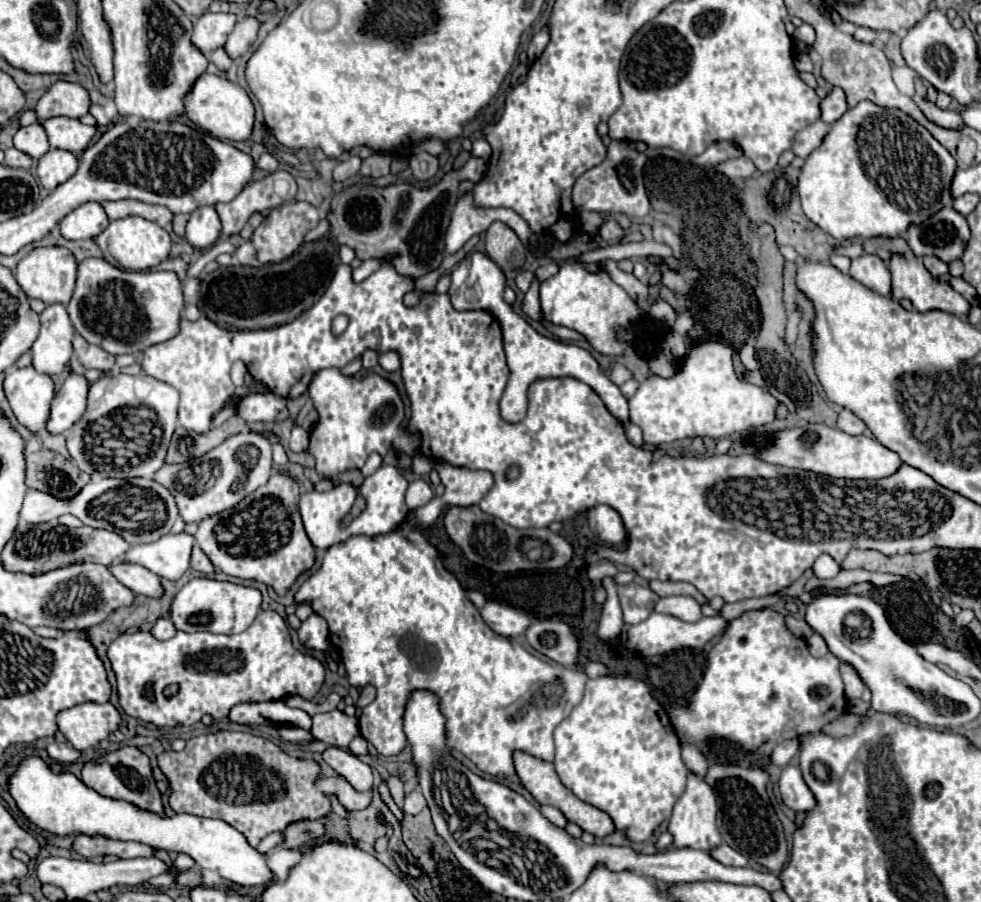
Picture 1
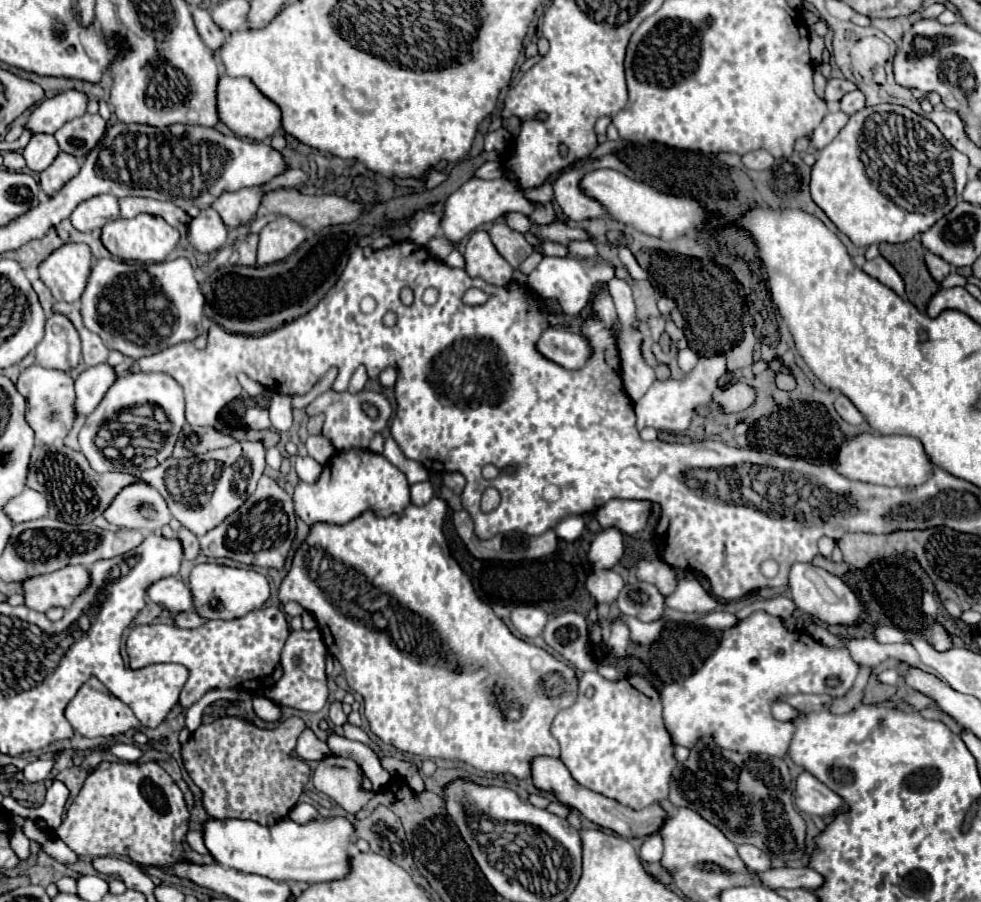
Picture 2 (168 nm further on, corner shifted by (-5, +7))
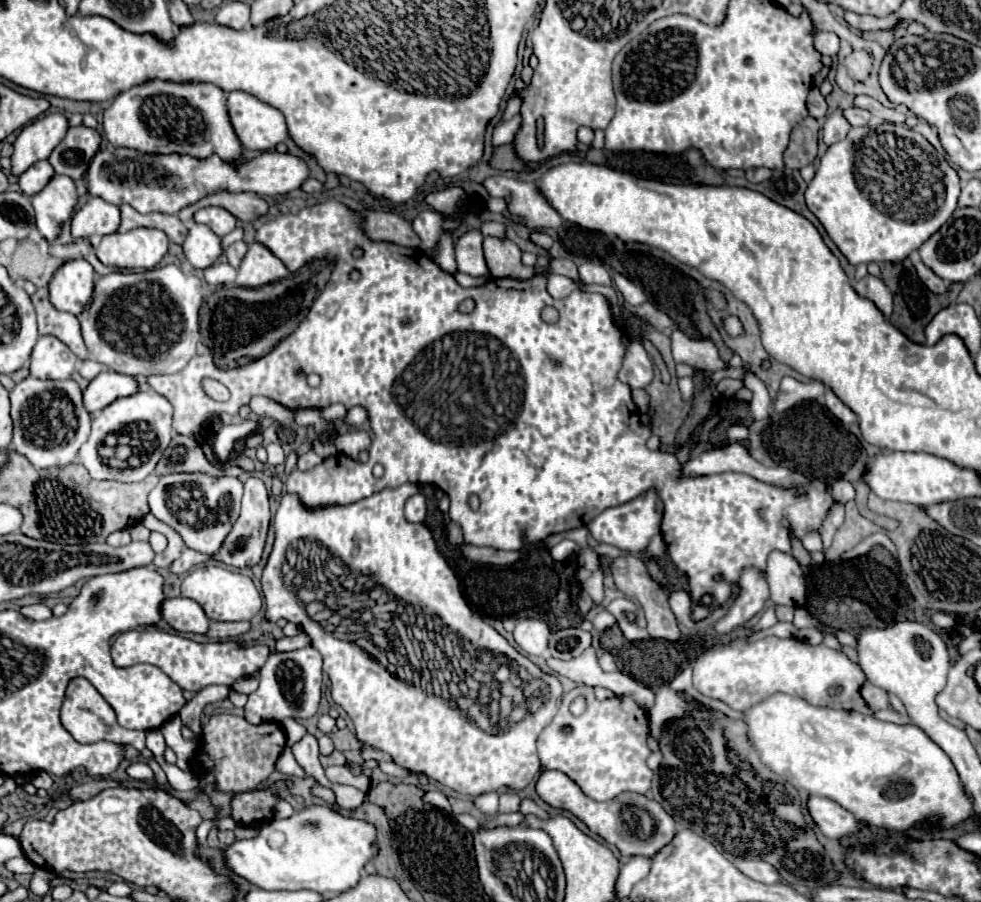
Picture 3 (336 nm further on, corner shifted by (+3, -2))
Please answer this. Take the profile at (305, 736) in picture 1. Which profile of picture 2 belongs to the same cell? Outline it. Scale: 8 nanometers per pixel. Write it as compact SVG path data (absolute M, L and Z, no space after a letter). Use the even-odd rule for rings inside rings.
M256 695L252 698L252 705L255 714L267 723L278 722L281 718L280 709L278 706L267 699L264 695Z

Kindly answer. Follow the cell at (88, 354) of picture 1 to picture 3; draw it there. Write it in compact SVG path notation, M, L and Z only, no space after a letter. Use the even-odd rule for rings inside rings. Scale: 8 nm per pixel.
M33 293L31 301L37 311L39 335L53 335L61 339L79 359L87 359L87 349L81 337L79 321L73 313L63 313L55 309L49 301L47 293Z

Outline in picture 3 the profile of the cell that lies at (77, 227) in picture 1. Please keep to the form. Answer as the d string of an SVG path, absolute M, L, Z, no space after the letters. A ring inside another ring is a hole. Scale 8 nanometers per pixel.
M91 197L81 209L73 213L71 235L73 237L109 235L119 229L119 223L121 223L119 207L103 201L101 197Z

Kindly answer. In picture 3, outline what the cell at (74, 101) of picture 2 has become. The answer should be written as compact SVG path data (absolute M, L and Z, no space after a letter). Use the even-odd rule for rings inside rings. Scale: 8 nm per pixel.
M61 113L45 115L21 129L13 143L11 173L23 175L33 163L49 159L51 151L67 133L67 117Z

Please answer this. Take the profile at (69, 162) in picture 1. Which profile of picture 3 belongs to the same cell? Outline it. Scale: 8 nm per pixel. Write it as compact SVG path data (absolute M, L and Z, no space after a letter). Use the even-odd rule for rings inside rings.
M55 175L47 183L47 187L39 191L31 201L33 201L39 233L47 241L53 241L59 235L61 225L75 211L79 197L77 197L77 189L71 177Z

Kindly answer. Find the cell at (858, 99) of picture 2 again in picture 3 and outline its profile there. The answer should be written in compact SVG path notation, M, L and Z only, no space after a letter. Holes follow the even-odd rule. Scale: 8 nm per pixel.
M859 107L845 109L843 115L847 117L847 121L849 121L853 127L863 127L863 125L867 125L869 119L871 119L871 113L869 113L869 111L863 111L863 109L859 109Z

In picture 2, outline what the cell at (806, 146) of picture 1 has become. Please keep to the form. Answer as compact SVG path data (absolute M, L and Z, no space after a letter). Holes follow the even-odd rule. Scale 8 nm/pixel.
M841 110L829 112L821 120L821 124L811 132L811 146L813 146L813 150L819 152L821 148L825 148L839 134L839 130L847 124L847 120L849 120L849 116L845 112L841 112Z

